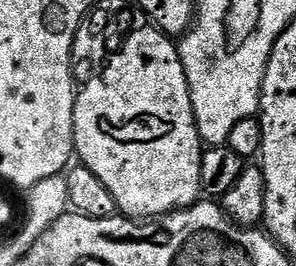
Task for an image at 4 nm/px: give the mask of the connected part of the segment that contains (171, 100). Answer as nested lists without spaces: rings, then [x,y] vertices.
[[[144,29],[128,42],[127,50],[112,62],[104,82],[96,82],[84,98],[74,104],[74,151],[83,166],[90,168],[114,196],[121,215],[147,219],[192,206],[201,197],[200,173],[205,147],[194,120],[188,77],[177,43],[163,30]]]

